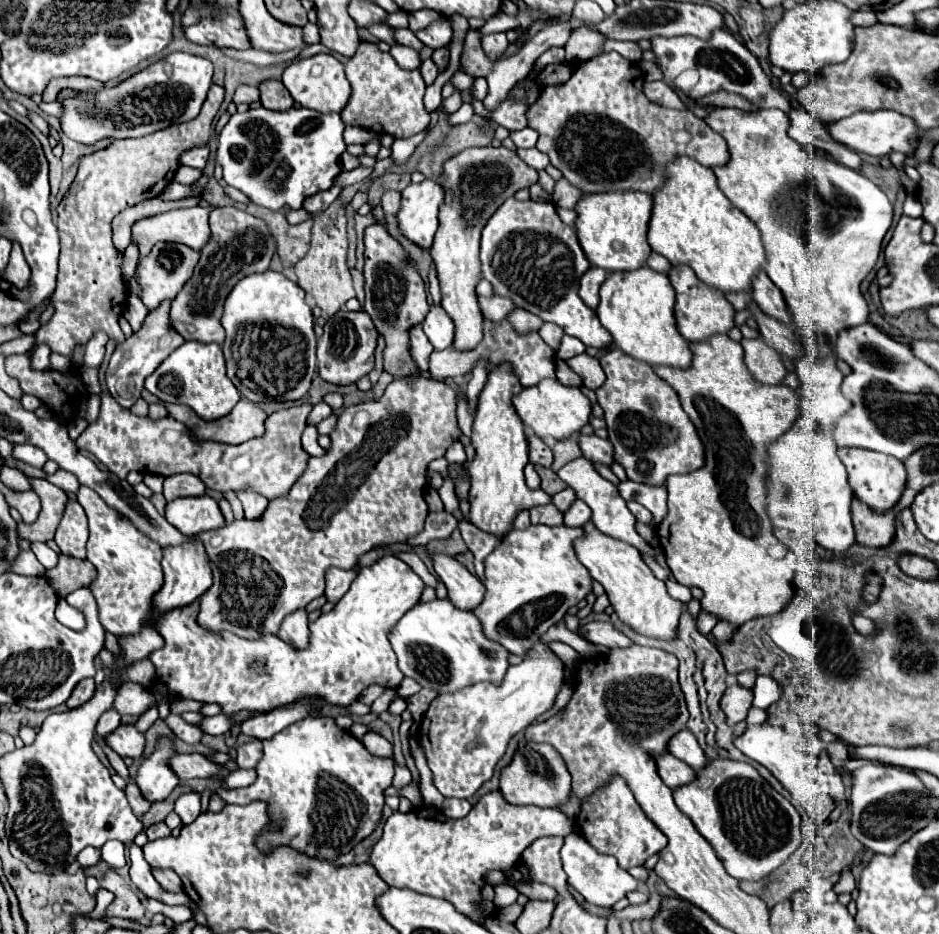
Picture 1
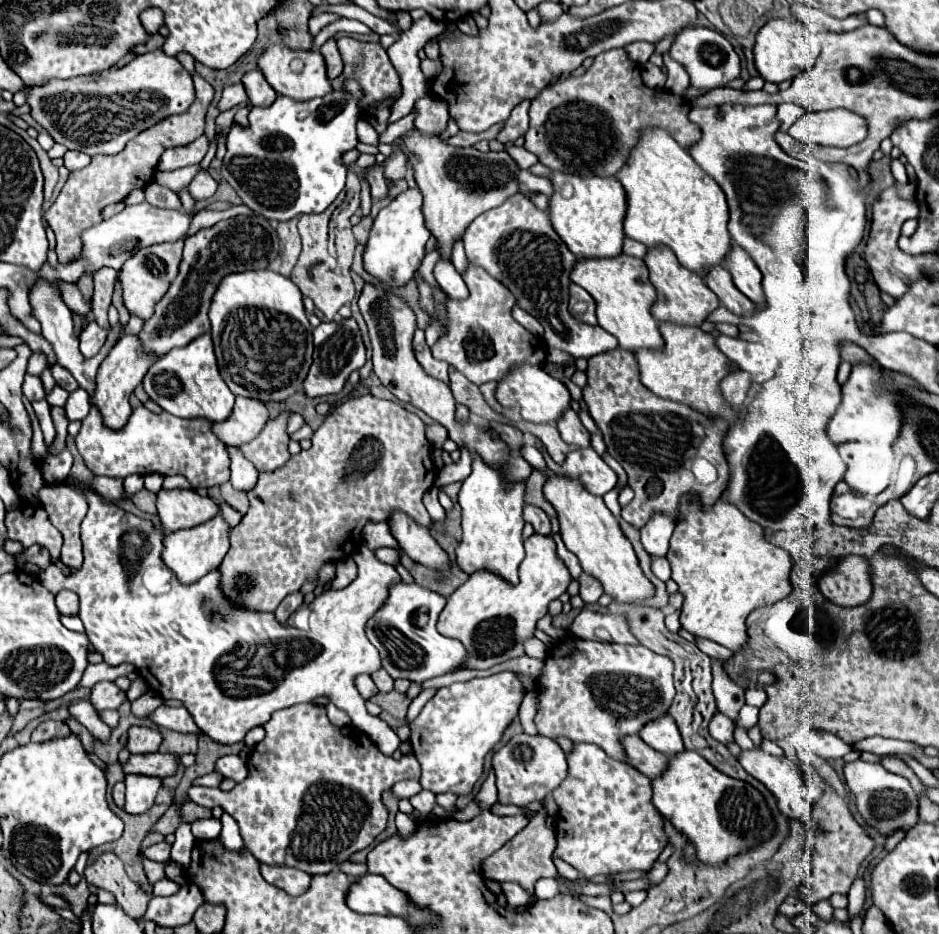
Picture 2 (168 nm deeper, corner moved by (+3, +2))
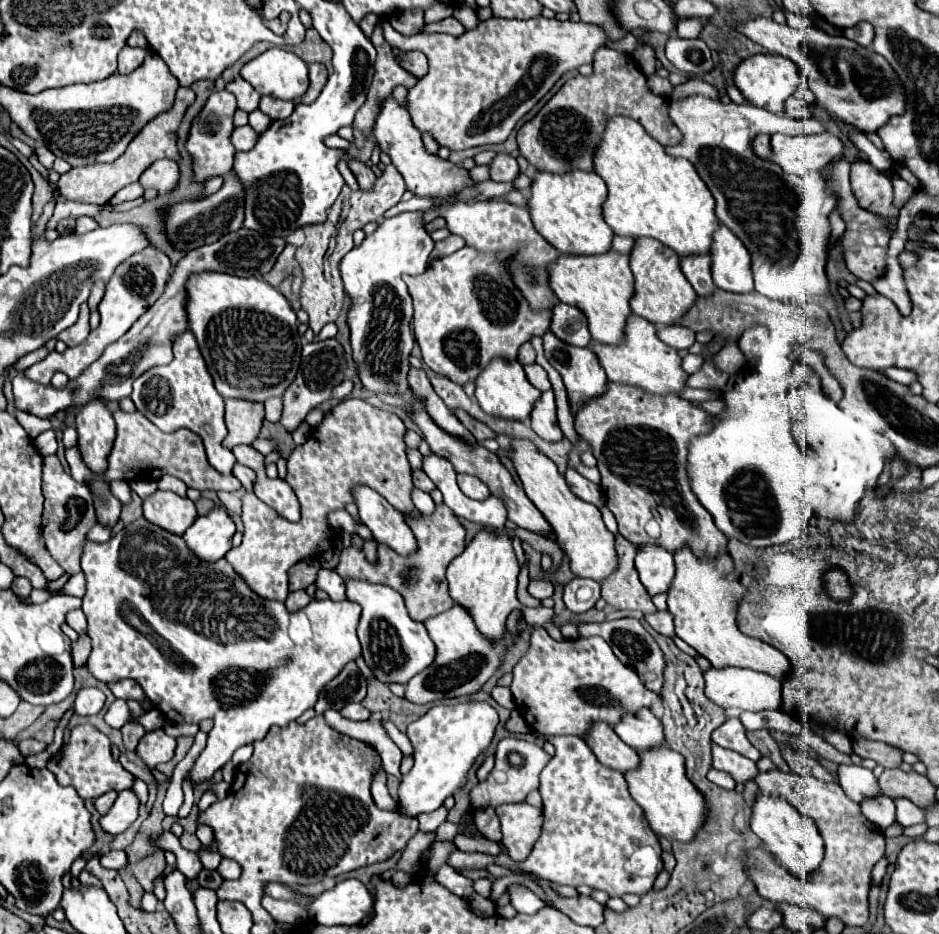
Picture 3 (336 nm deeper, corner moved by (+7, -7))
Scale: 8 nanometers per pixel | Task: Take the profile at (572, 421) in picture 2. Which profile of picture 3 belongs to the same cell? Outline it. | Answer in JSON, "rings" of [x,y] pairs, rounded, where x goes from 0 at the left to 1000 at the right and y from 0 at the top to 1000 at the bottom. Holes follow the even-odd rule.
{"rings":[[[587,418],[578,420],[574,424],[574,430],[570,430],[570,435],[565,437],[565,458],[585,473],[593,473],[600,469],[600,463],[595,460],[591,448],[591,428]]]}

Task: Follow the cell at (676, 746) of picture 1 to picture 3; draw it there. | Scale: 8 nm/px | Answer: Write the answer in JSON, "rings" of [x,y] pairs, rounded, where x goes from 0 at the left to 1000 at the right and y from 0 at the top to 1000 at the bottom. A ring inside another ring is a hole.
{"rings":[[[681,760],[681,764],[663,764],[663,769],[653,777],[655,786],[676,803],[691,803],[708,797],[704,771],[693,764],[693,760]]]}

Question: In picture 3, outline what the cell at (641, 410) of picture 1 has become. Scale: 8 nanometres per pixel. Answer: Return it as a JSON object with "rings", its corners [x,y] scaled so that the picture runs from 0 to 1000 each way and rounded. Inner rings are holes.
{"rings":[[[651,409],[642,426],[634,426],[612,445],[614,465],[627,473],[636,490],[640,522],[646,533],[644,542],[653,548],[659,572],[674,585],[700,582],[715,593],[732,585],[744,597],[774,593],[774,574],[764,567],[757,550],[736,527],[729,505],[734,471],[742,465],[753,465],[764,454],[764,448],[757,452],[755,445],[751,439],[744,439],[719,422],[693,426],[693,422],[685,422],[678,413]],[[693,555],[700,557],[704,565],[700,578],[687,570]]]}

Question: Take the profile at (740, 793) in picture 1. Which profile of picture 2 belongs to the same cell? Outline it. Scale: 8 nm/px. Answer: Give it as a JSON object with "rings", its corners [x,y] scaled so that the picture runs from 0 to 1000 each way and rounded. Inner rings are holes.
{"rings":[[[740,804],[715,810],[710,825],[693,836],[695,862],[715,877],[742,907],[742,918],[753,926],[772,926],[778,918],[806,909],[825,894],[825,875],[815,853],[798,838],[766,828]]]}

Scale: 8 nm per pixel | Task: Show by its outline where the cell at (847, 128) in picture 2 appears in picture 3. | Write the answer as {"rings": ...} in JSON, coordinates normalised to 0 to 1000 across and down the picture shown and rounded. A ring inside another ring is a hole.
{"rings":[[[833,141],[821,146],[821,167],[819,173],[832,178],[838,186],[857,188],[870,184],[876,178],[885,176],[889,169],[898,167],[898,154],[885,141],[868,146],[846,146],[866,143],[866,141]],[[843,145],[843,146],[836,146]]]}

